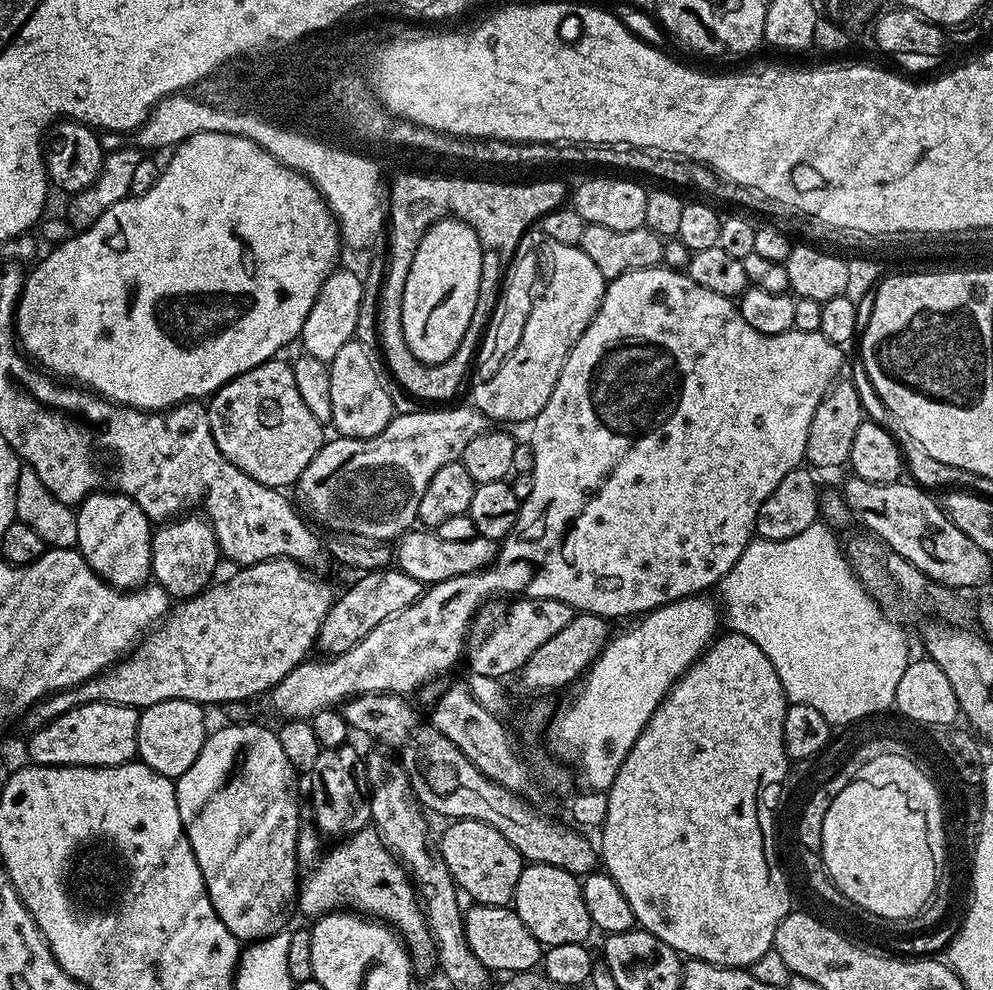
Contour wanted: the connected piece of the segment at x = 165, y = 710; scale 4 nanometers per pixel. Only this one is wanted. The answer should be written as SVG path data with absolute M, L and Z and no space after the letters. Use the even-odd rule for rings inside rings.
M167 700L140 712L138 722L138 746L136 755L139 763L150 766L163 776L178 778L194 766L194 758L202 750L204 741L210 735L210 727L204 721L205 709L194 702L185 700Z

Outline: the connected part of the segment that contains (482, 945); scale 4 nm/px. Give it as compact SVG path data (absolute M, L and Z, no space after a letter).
M476 904L472 909L464 912L464 933L466 942L482 962L482 966L489 973L508 972L504 974L515 974L518 972L531 972L541 963L542 946L530 930L526 930L522 918L511 907L490 906L489 904Z

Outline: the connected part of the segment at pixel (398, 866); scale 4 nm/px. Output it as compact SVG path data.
M301 827L296 839L296 858L301 869L312 869L305 876L303 873L298 884L298 912L300 908L302 915L319 918L330 912L351 910L379 920L398 933L417 969L433 963L434 945L420 897L404 865L384 845L375 827L363 828L343 842L333 843L336 845L325 856L320 856L320 843L315 827Z

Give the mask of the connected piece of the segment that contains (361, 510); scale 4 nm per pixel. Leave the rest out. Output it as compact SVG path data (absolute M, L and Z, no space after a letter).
M436 406L433 412L417 410L410 414L396 414L380 434L365 440L329 439L300 475L299 503L302 508L304 503L303 511L309 517L312 515L325 530L332 532L349 532L350 535L362 535L385 542L403 536L417 523L418 506L422 502L422 494L426 494L426 486L430 486L430 478L434 478L442 466L459 461L467 444L486 430L484 416L475 408L448 407L452 406Z

